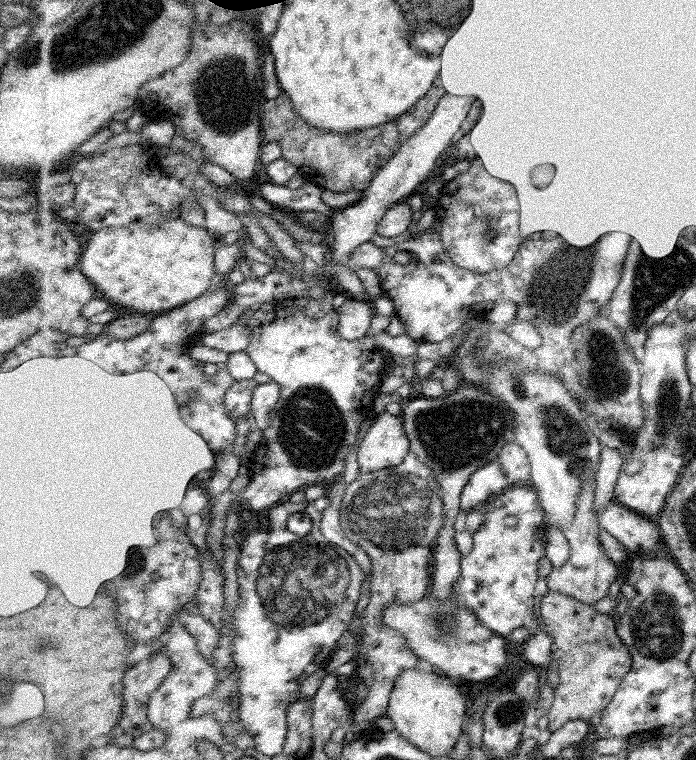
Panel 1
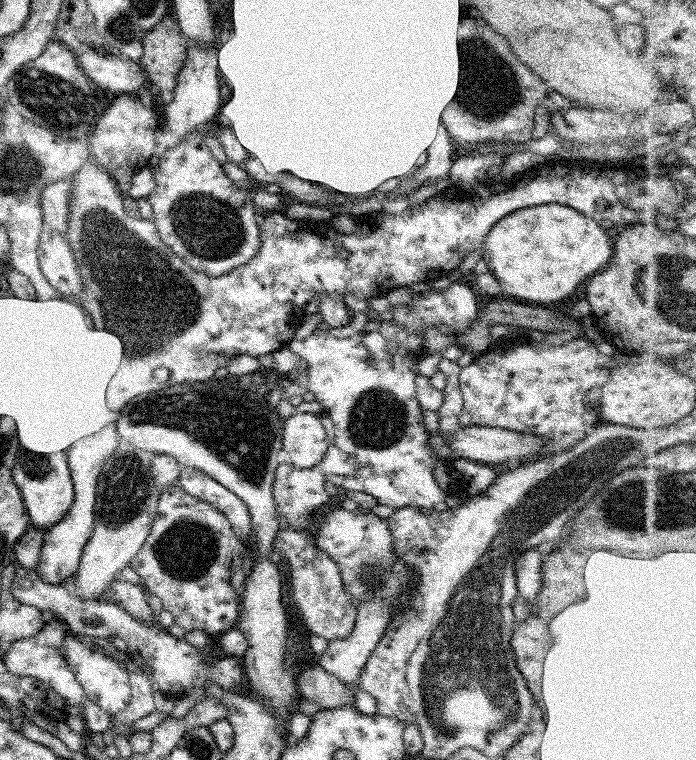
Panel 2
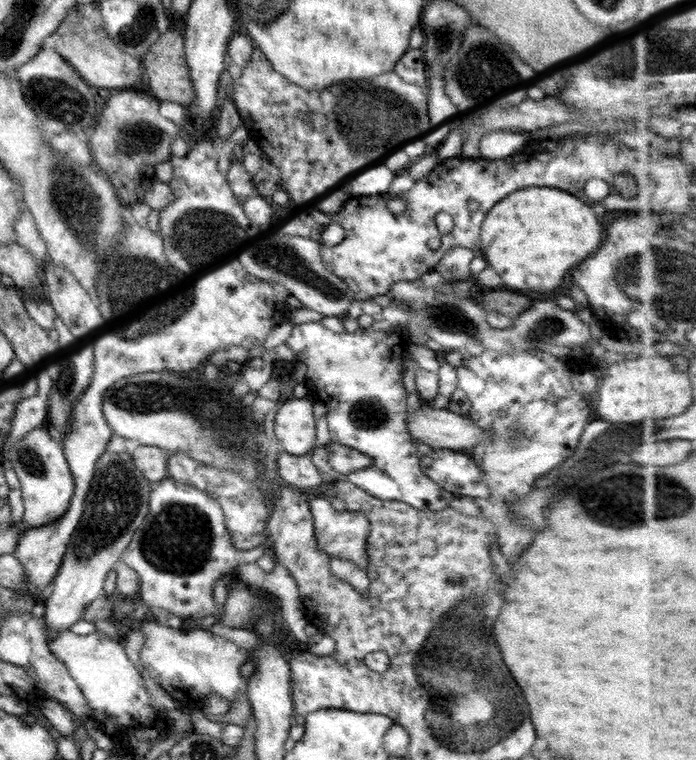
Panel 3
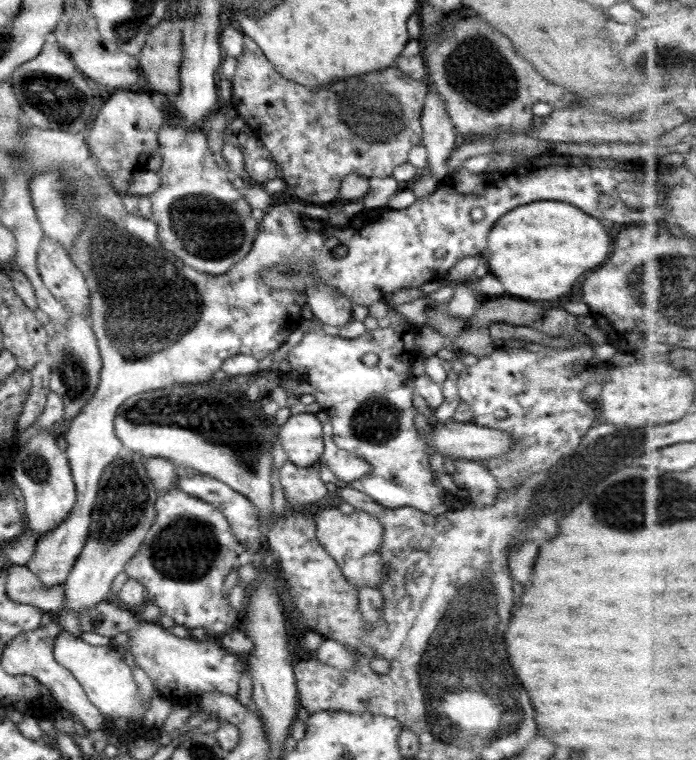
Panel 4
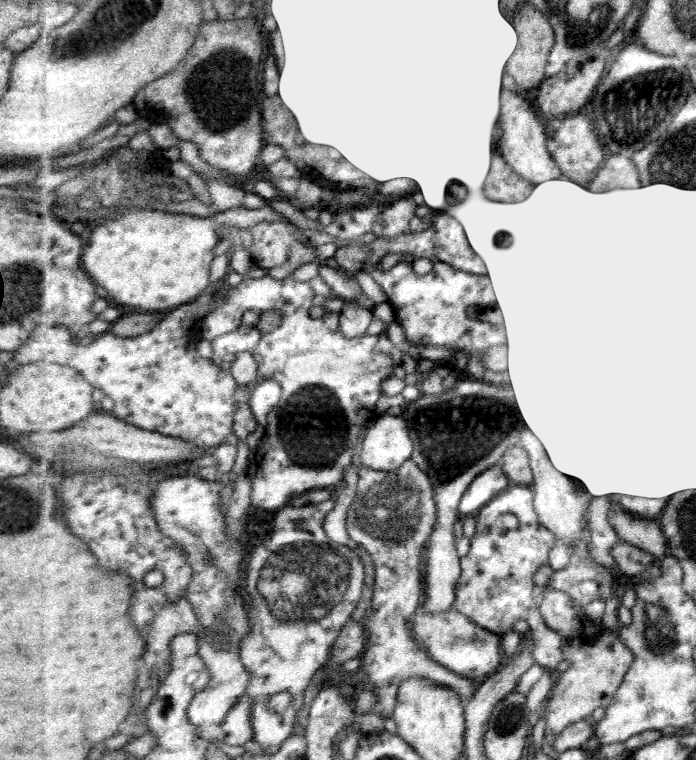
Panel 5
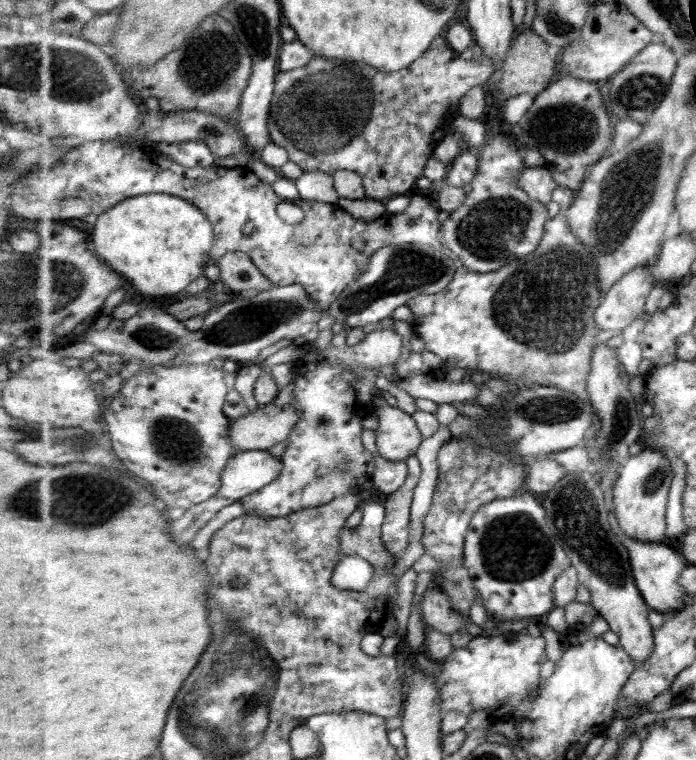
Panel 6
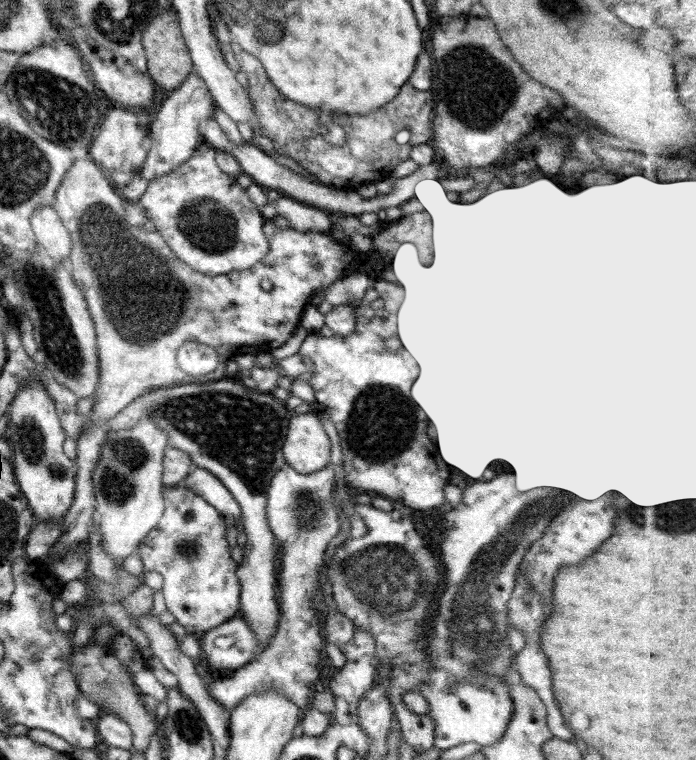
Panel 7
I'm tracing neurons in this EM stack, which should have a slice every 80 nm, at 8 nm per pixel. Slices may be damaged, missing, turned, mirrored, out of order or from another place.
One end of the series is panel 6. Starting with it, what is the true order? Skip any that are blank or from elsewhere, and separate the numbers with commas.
6, 3, 4, 2, 7, 5, 1

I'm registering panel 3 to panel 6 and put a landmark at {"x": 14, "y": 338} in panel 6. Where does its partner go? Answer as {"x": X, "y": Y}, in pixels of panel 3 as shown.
{"x": 678, "y": 332}

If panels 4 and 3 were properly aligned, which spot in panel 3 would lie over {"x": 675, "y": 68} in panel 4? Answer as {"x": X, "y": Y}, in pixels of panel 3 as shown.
{"x": 666, "y": 51}

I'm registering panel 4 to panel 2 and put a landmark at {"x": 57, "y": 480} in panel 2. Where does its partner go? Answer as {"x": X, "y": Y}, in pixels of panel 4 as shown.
{"x": 57, "y": 480}

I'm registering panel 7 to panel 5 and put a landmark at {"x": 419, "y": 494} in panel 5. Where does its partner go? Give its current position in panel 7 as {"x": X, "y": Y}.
{"x": 276, "y": 494}

